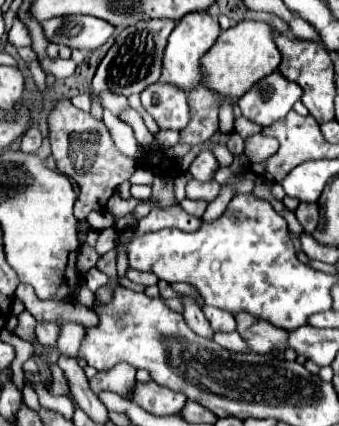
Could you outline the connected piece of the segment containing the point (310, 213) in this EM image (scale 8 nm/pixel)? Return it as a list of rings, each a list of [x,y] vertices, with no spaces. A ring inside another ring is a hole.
[[[299,203],[295,215],[305,233],[313,233],[319,225],[319,205],[317,203]]]

